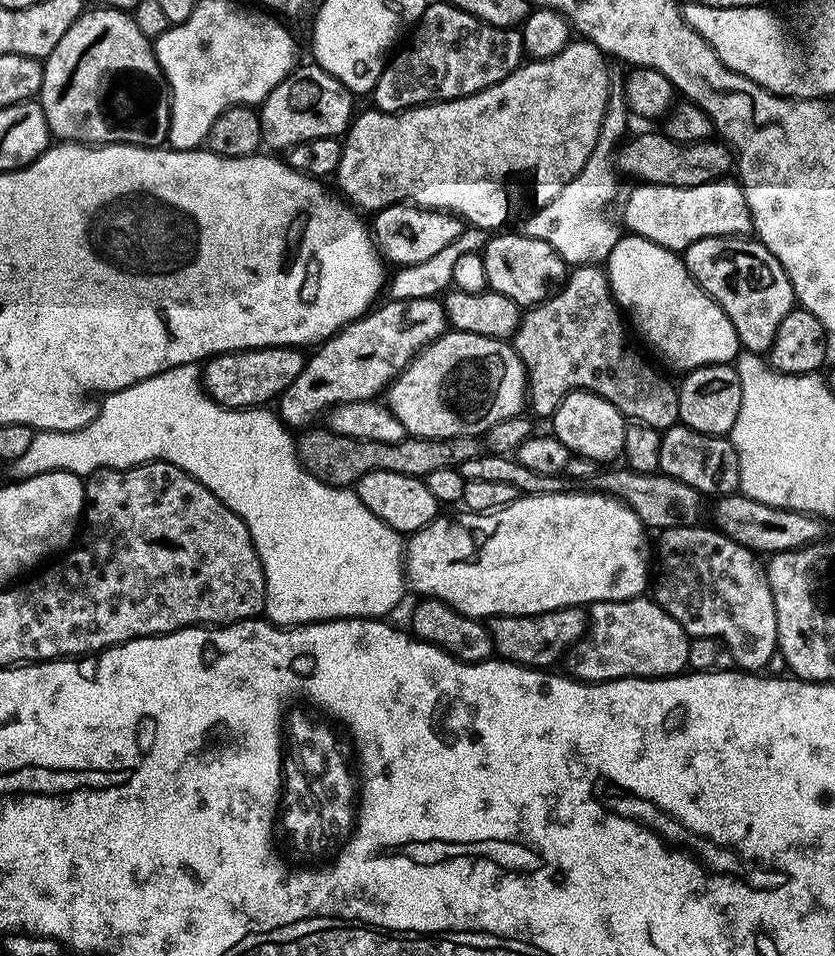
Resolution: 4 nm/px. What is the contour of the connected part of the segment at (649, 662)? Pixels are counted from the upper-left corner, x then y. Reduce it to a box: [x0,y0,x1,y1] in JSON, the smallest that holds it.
[566,598,690,684]

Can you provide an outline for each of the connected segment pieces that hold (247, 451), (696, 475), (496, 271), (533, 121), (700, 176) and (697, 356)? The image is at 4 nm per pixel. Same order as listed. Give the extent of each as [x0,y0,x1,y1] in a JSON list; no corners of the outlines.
[[7,364,406,626],[658,423,739,498],[482,230,565,306],[334,38,609,229],[618,131,730,186],[606,234,742,370]]

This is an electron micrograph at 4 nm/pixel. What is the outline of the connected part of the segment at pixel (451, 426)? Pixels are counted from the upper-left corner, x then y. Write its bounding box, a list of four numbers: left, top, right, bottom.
[386,330,528,440]

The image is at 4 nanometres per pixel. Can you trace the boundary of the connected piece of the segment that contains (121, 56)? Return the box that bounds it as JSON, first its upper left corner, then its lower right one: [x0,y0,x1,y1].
[38,7,170,148]

